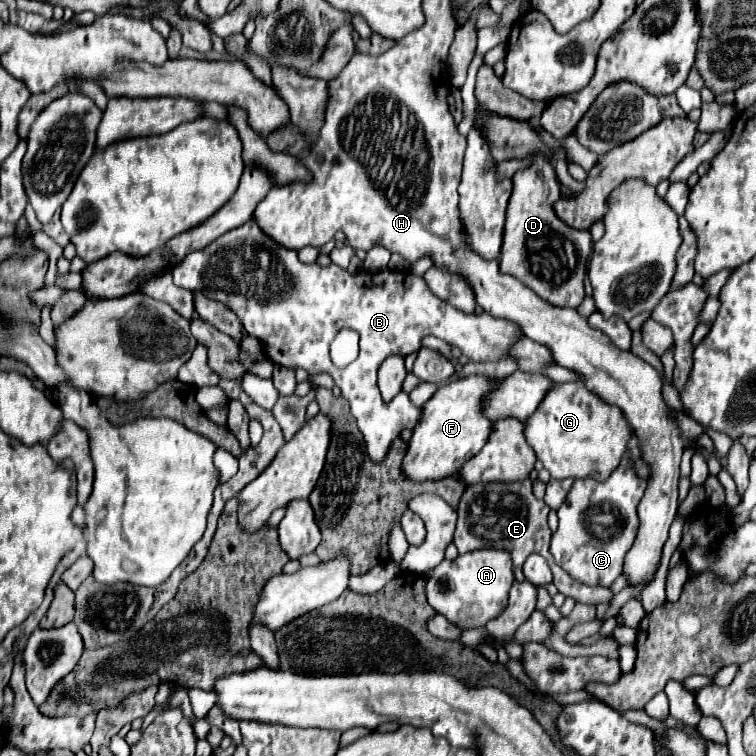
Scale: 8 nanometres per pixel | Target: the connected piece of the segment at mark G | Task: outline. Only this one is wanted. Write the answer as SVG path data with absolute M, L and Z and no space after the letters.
M578 382L554 384L540 408L526 420L526 440L554 480L606 480L628 450L632 428L618 406L610 406Z

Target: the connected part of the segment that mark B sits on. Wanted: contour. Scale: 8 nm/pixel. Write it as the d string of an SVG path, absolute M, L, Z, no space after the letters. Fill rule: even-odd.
M256 220L226 232L204 250L190 252L172 270L172 276L176 286L190 292L202 292L204 296L226 304L240 322L246 318L248 326L250 322L254 326L254 322L260 320L260 336L256 338L262 342L266 358L272 364L302 368L310 376L328 372L342 390L342 396L350 400L352 416L356 418L368 456L374 464L380 464L402 430L414 430L422 416L422 408L414 406L404 392L390 402L382 400L376 372L386 356L408 356L422 348L422 338L436 336L450 346L458 346L462 354L474 362L494 362L506 358L508 348L520 336L518 326L506 324L506 320L486 312L464 314L456 310L434 296L424 278L410 272L384 270L370 274L362 270L350 274L336 264L328 268L322 268L316 262L304 264L296 250L274 244L274 240L258 228ZM342 328L352 328L360 334L360 356L356 358L356 364L338 370L330 362L328 348Z

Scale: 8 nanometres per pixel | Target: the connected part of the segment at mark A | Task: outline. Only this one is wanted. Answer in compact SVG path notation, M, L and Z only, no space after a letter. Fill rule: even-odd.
M474 550L456 560L444 560L424 576L428 604L462 630L484 628L486 622L498 616L506 608L508 590L514 582L510 554L502 550Z

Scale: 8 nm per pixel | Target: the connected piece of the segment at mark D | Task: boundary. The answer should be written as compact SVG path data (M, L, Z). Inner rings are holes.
M542 156L530 160L532 164L526 170L520 170L512 180L514 190L506 212L500 272L518 278L548 304L578 308L584 300L584 268L592 250L592 236L590 232L570 228L556 216L554 204L560 199L556 170Z

